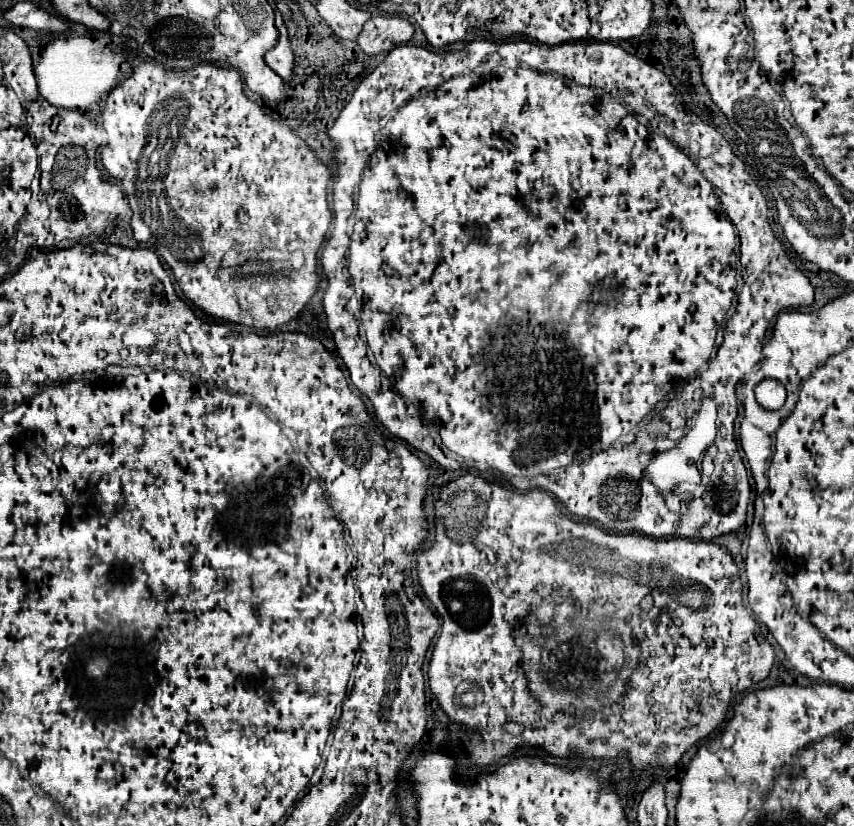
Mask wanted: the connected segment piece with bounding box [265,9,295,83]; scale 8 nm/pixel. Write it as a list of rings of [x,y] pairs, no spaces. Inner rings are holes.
[[[275,9],[275,25],[279,29],[279,43],[275,49],[265,53],[265,63],[277,73],[281,75],[287,83],[293,79],[293,67],[295,67],[295,55],[291,49],[291,41],[289,41],[289,33],[287,27],[281,19],[281,13]]]

